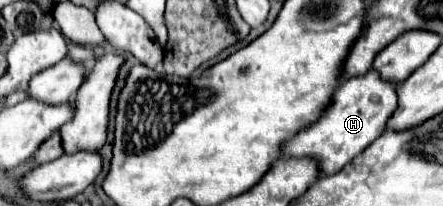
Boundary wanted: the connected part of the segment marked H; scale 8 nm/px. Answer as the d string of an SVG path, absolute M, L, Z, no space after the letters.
M370 69L366 75L342 81L336 89L332 105L322 113L320 121L284 143L282 151L292 157L316 157L326 175L336 173L384 133L386 121L396 107L396 83L382 79L376 69Z

